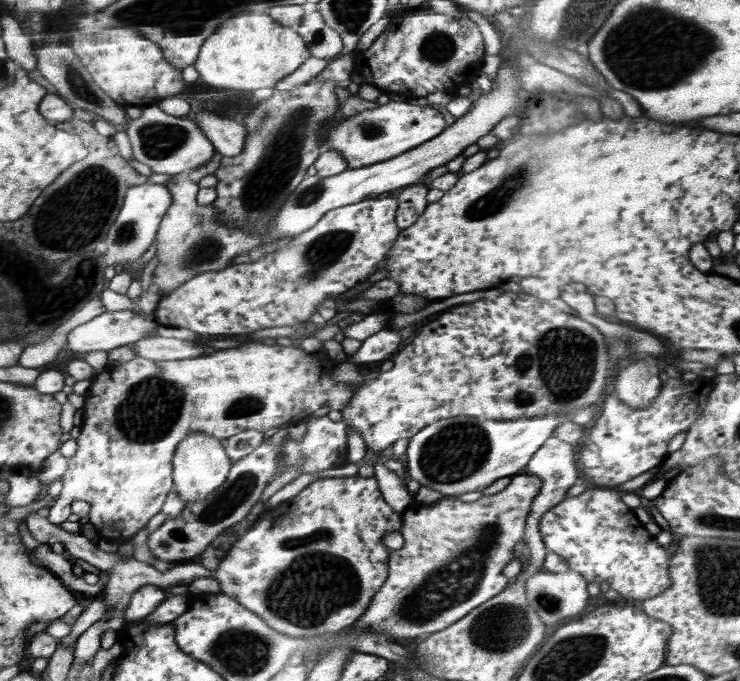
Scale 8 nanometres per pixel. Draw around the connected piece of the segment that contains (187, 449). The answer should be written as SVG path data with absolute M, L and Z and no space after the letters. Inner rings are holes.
M206 434L186 436L173 454L173 488L188 503L203 501L227 479L232 461L222 447L220 439Z

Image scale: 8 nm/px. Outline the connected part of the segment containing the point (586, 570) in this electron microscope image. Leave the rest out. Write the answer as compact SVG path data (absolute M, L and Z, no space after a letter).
M592 486L586 488L582 494L576 497L566 497L562 502L559 502L556 506L554 506L554 508L547 510L547 512L544 513L542 518L539 520L539 531L542 535L542 540L544 541L544 546L547 552L554 553L562 557L568 563L570 571L583 574L587 584L596 583L598 586L600 586L602 582L607 582L610 589L617 590L619 594L629 602L642 604L642 602L644 602L646 599L658 596L658 594L662 594L662 592L664 592L666 589L670 589L670 584L672 584L669 575L669 562L671 554L666 551L666 546L660 545L656 541L655 536L646 531L644 524L638 520L634 510L629 508L621 501L622 495L623 492L614 487Z

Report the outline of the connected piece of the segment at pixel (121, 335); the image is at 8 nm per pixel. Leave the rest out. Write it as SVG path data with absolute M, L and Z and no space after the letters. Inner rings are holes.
M116 310L116 312L104 312L102 315L90 320L90 322L74 328L66 338L66 349L73 353L87 353L94 350L112 350L114 348L136 343L144 339L144 335L157 331L158 324L153 314L139 312L135 314L132 310Z

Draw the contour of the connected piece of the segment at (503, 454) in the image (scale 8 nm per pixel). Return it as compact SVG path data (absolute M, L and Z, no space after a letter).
M548 414L547 416L536 416L534 418L517 418L516 420L501 420L501 421L491 421L486 418L480 417L452 417L452 418L445 418L438 422L433 422L428 426L419 430L413 438L408 440L408 447L407 447L407 463L406 463L406 476L407 478L413 478L417 480L421 486L428 486L428 488L432 488L432 490L436 490L436 492L441 492L444 497L448 496L458 496L458 494L466 494L466 492L476 492L476 491L483 491L487 486L490 486L495 480L499 478L504 478L505 476L510 475L518 475L526 468L528 462L532 458L532 455L536 452L536 450L540 449L540 446L548 440L548 438L553 437L554 429L560 423L564 421L572 420L570 416L564 414Z

